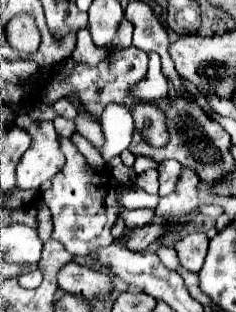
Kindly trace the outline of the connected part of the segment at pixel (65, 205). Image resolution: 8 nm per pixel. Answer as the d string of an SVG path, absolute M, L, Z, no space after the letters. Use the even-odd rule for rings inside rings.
M59 136L59 142L61 142L61 152L65 154L67 162L61 168L61 172L57 172L55 178L51 180L53 186L43 192L43 200L53 214L53 238L55 240L59 240L73 256L83 256L85 252L97 246L107 246L109 242L113 242L111 228L117 222L117 218L125 220L129 230L149 224L149 218L155 216L153 210L149 208L125 210L123 206L115 202L117 194L123 188L121 180L117 180L113 174L93 172L95 168L87 164L85 156L73 146L69 138Z

